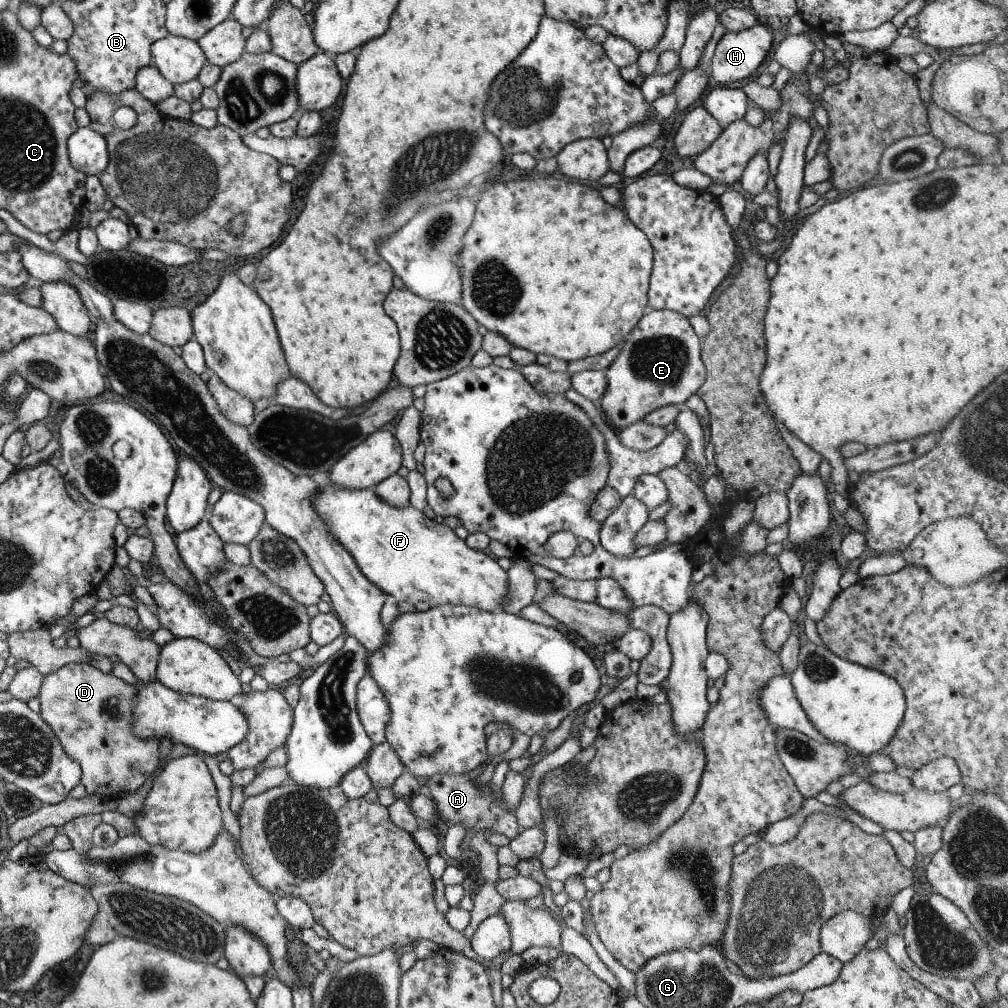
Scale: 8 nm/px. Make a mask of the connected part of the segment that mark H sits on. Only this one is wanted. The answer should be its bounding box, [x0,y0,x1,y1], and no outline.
[711,22,771,84]

